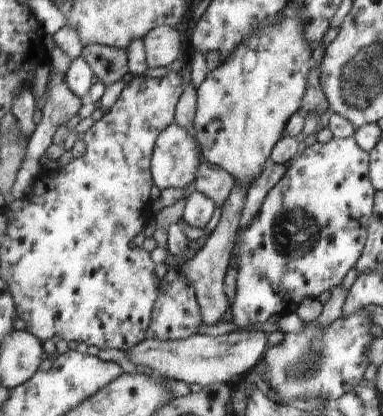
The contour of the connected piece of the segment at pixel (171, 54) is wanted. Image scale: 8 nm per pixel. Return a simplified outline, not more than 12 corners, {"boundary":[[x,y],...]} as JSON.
{"boundary":[[154,26],[142,38],[147,67],[185,49],[183,28]]}

